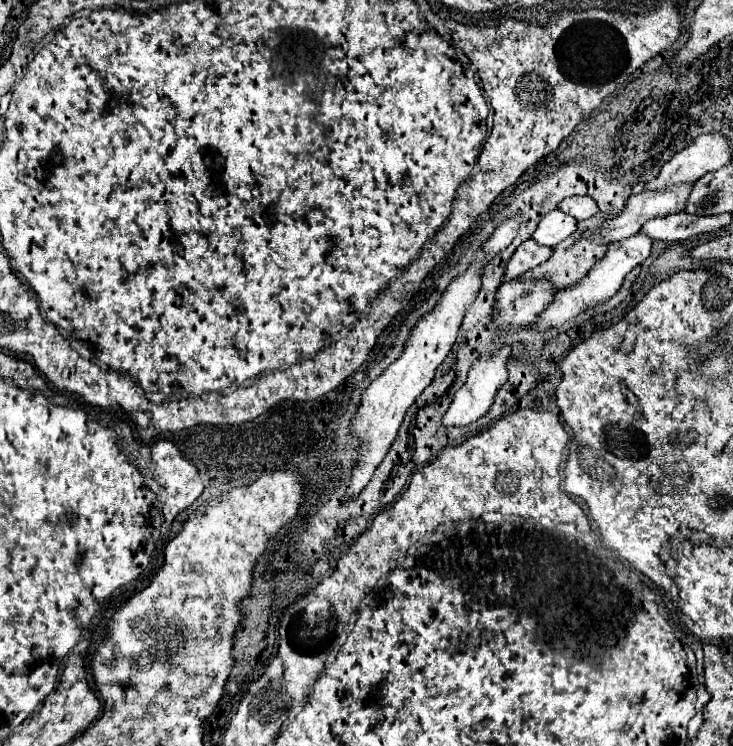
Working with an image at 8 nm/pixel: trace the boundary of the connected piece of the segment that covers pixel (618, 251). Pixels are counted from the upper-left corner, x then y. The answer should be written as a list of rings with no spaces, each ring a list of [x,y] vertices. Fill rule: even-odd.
[[[634,234],[626,240],[620,240],[616,244],[608,244],[608,252],[604,254],[602,260],[598,260],[590,272],[580,278],[576,284],[568,286],[568,288],[562,288],[554,294],[554,300],[544,308],[544,312],[534,320],[534,326],[538,332],[546,332],[550,328],[556,328],[572,318],[576,318],[578,314],[582,314],[584,310],[596,306],[596,304],[602,304],[606,300],[610,300],[622,286],[626,274],[630,270],[634,270],[636,266],[640,266],[648,254],[650,254],[650,248],[652,248],[652,240],[648,240],[648,236],[640,236],[640,234]]]

